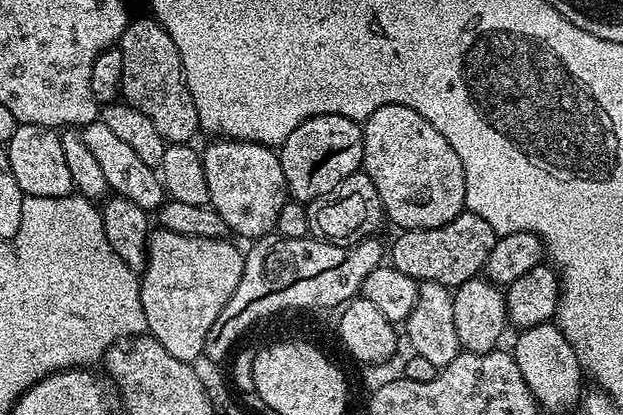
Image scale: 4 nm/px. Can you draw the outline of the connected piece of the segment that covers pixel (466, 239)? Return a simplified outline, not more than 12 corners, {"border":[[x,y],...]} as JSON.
{"border":[[462,212],[430,230],[401,230],[391,265],[421,282],[462,286],[498,240]]}

